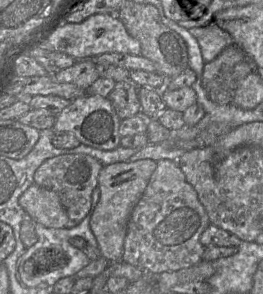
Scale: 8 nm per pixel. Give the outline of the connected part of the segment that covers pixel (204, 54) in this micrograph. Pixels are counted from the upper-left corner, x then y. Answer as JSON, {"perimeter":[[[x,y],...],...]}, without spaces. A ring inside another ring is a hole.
{"perimeter":[[[210,21],[190,29],[190,37],[196,42],[204,65],[215,59],[224,48],[233,44],[231,36]]]}

